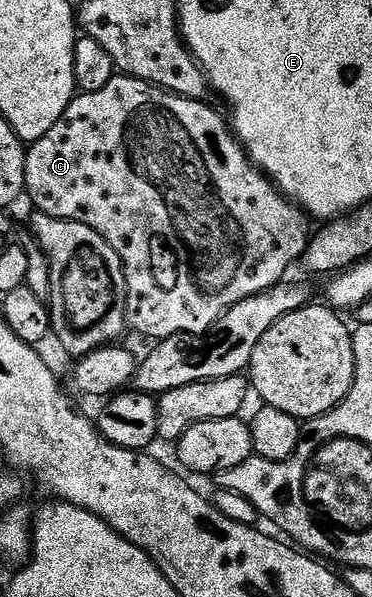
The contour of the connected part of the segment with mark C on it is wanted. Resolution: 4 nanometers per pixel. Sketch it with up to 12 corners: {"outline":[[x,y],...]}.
{"outline":[[130,75],[25,152],[119,253],[127,323],[202,335],[310,216],[228,118]]}

